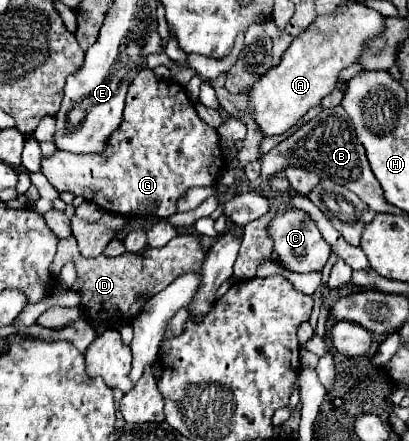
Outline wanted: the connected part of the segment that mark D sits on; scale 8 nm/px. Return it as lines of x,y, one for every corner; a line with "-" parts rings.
72,236
68,239
58,239
57,256
51,264
51,272
57,274
67,262
75,264
77,270
77,282
75,290
81,290
81,304
85,308
87,320
93,324
111,324
109,320
123,320
133,318
139,314
139,306
133,302
141,292
147,292
149,296
163,290
163,286
169,286
179,274
201,270
203,264
203,248
195,236
175,236
167,246
163,248
145,248
143,252
125,252
117,258
99,256
95,260
85,260
78,252
77,241

